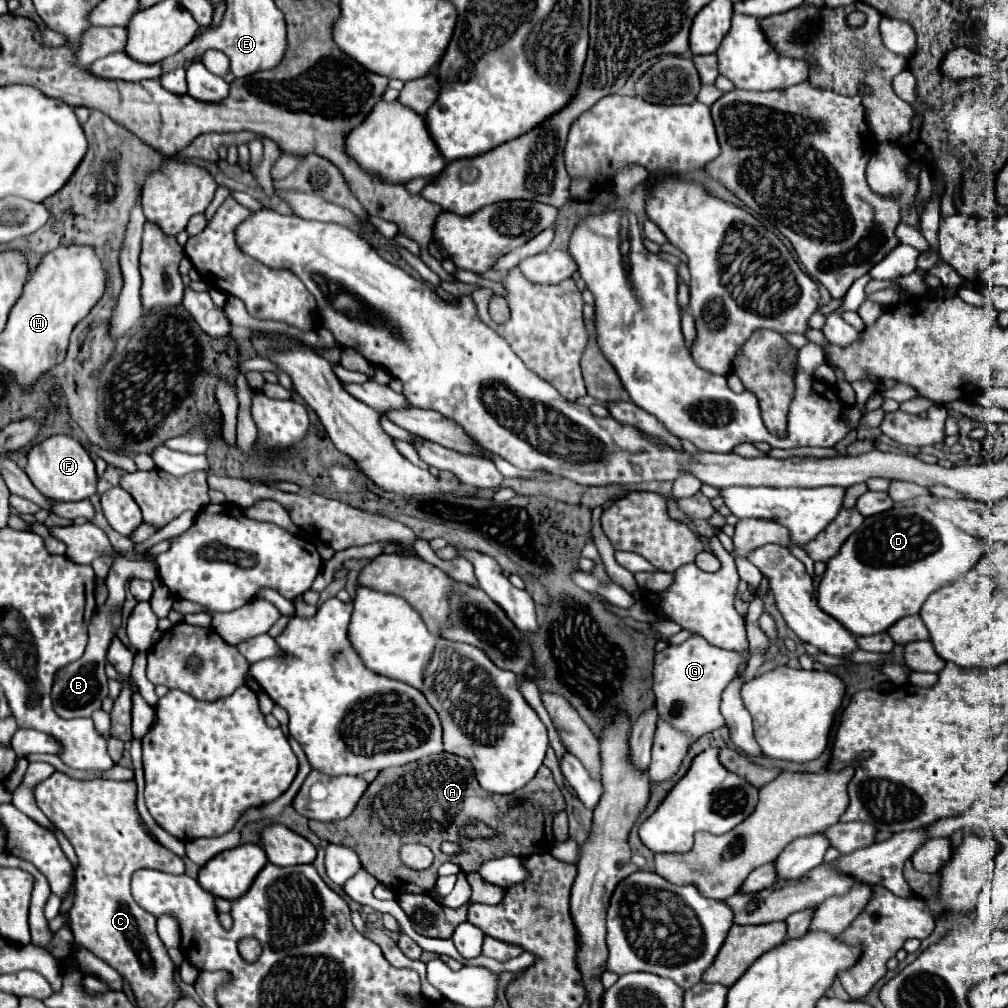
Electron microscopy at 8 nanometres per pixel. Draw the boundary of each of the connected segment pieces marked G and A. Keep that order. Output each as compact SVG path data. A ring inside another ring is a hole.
M693 635L681 645L669 645L665 651L655 655L653 667L653 693L657 697L657 733L653 743L653 761L649 777L653 783L669 779L681 765L687 747L701 735L711 733L725 725L719 711L723 689L737 677L739 665L751 657L751 647L743 653L725 651L709 645L705 639Z
M437 753L407 763L403 767L391 767L379 771L375 781L369 783L367 791L359 799L359 805L353 809L351 817L331 823L309 821L309 829L323 841L351 847L359 855L363 867L395 895L429 893L435 887L437 869L445 861L453 861L465 873L473 873L479 871L483 861L501 857L505 855L505 851L507 855L519 855L519 857L535 855L539 853L539 849L541 853L549 853L555 845L551 823L553 817L563 809L565 809L565 799L547 767L541 767L539 773L533 777L533 781L527 783L523 789L519 789L515 795L503 797L503 795L487 793L479 787L473 765L467 759L451 753ZM513 799L525 799L525 803L511 809L509 803ZM479 821L493 827L497 835L475 841L461 839L459 843L463 845L463 853L455 857L443 855L439 851L439 845L447 841L445 837L459 835L461 825L479 823ZM405 843L429 845L429 849L435 853L433 865L425 871L409 873L407 865L403 865L399 859L399 847Z

